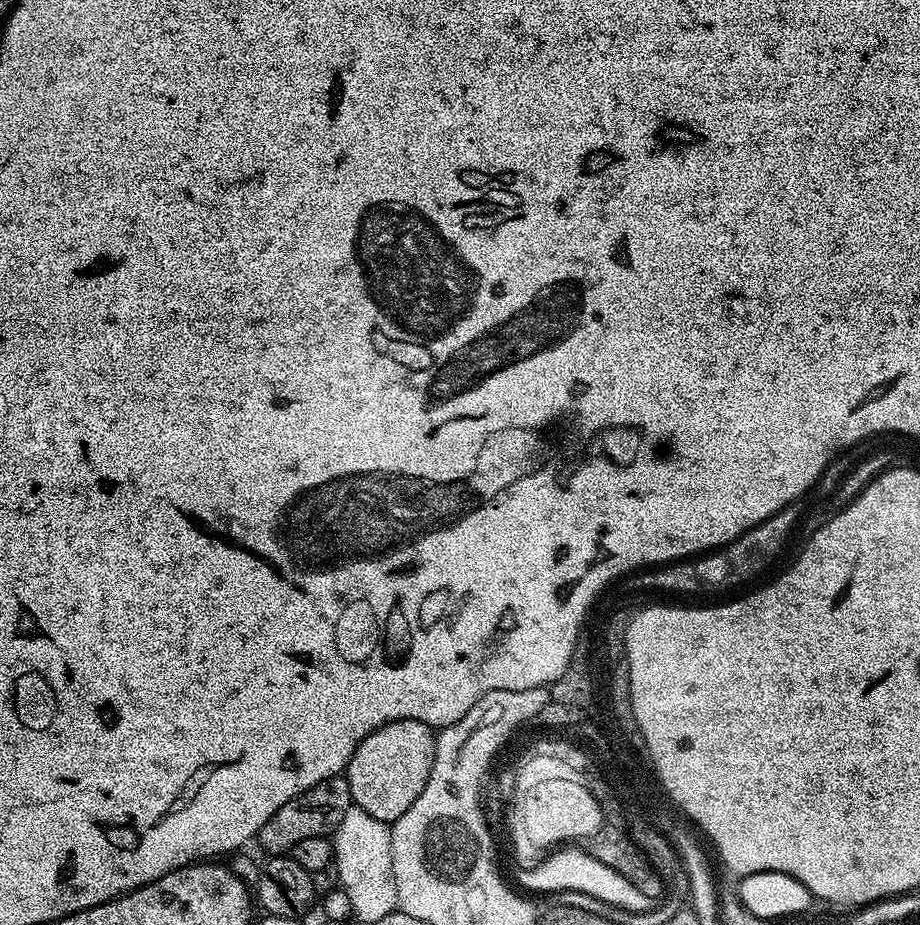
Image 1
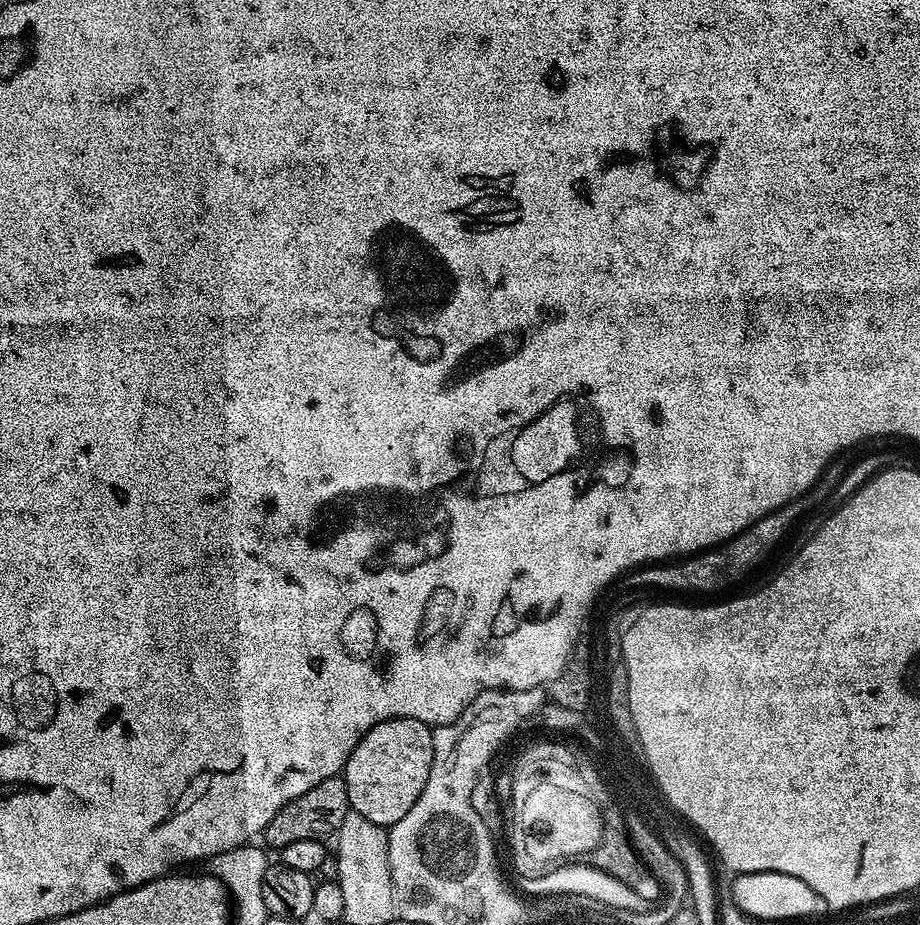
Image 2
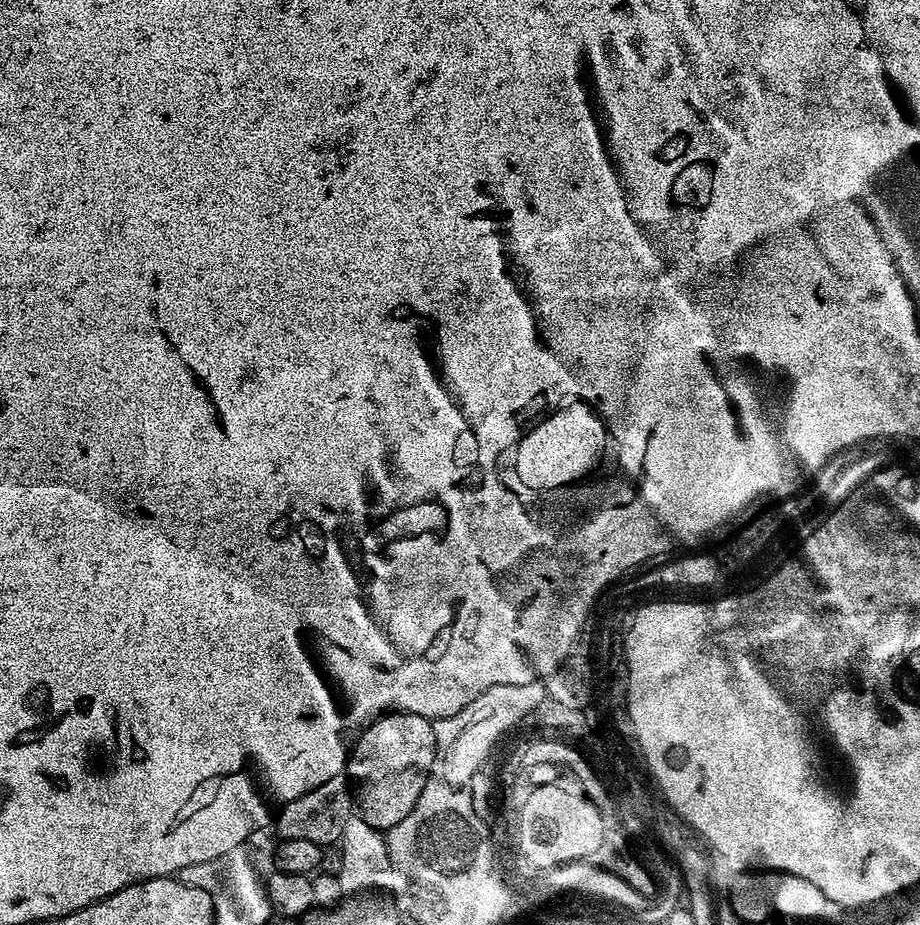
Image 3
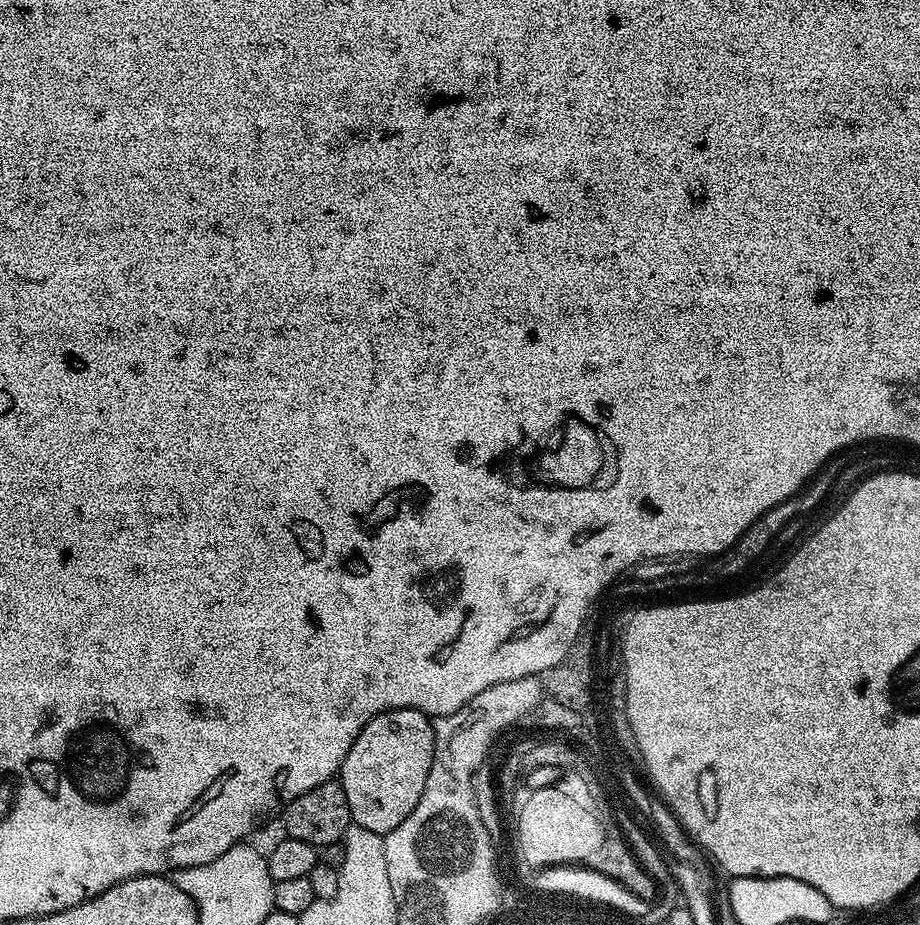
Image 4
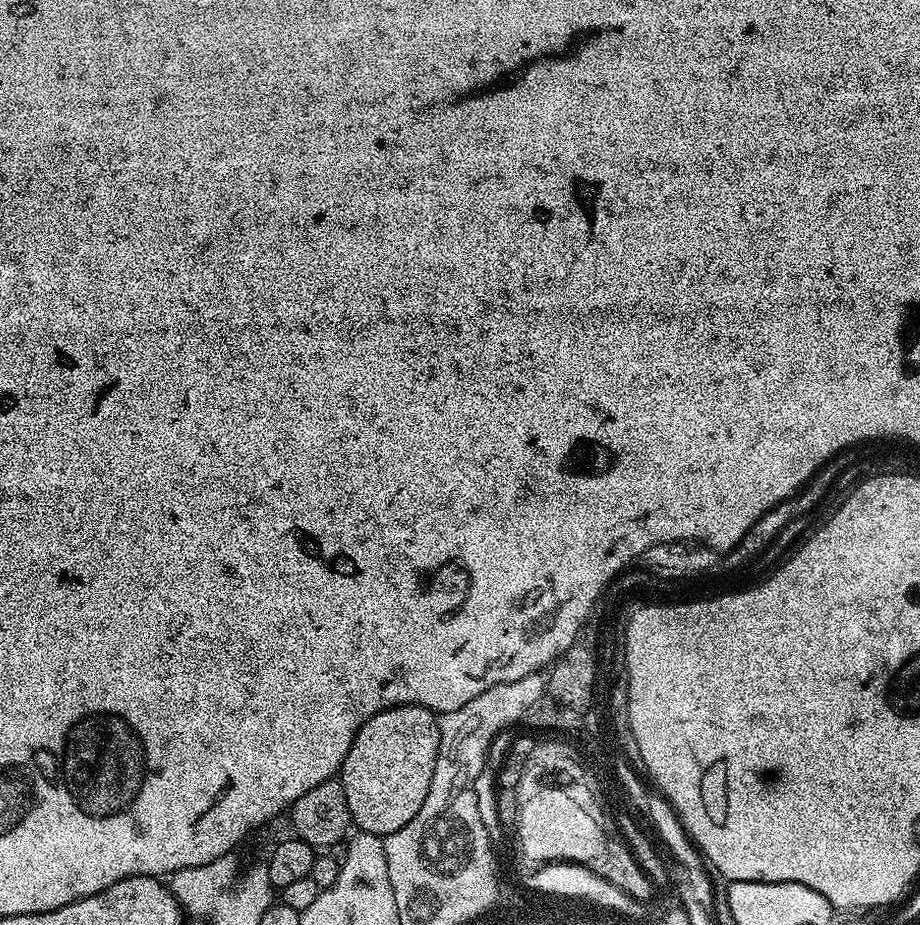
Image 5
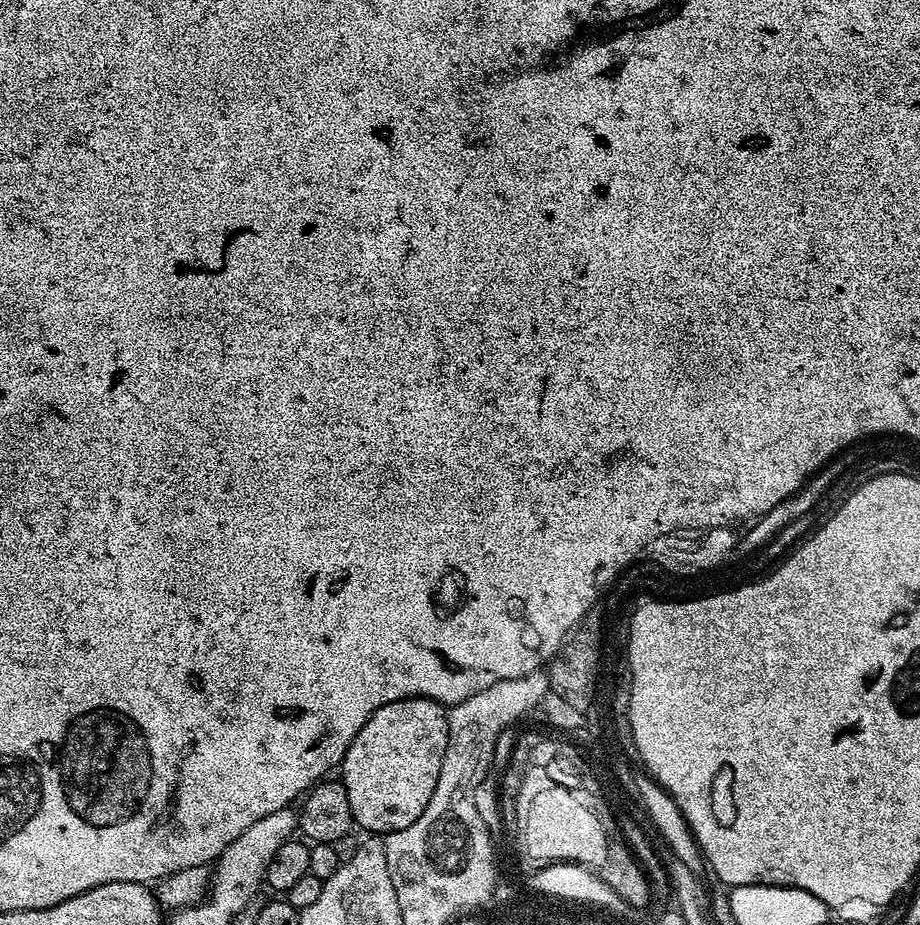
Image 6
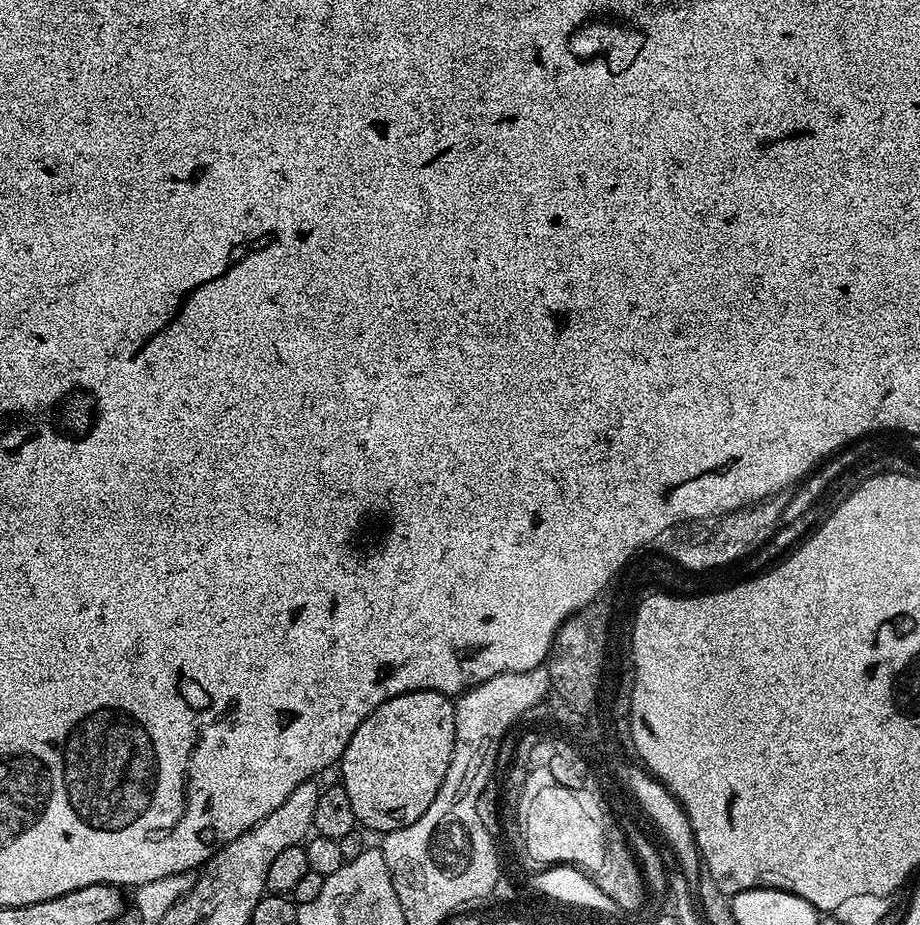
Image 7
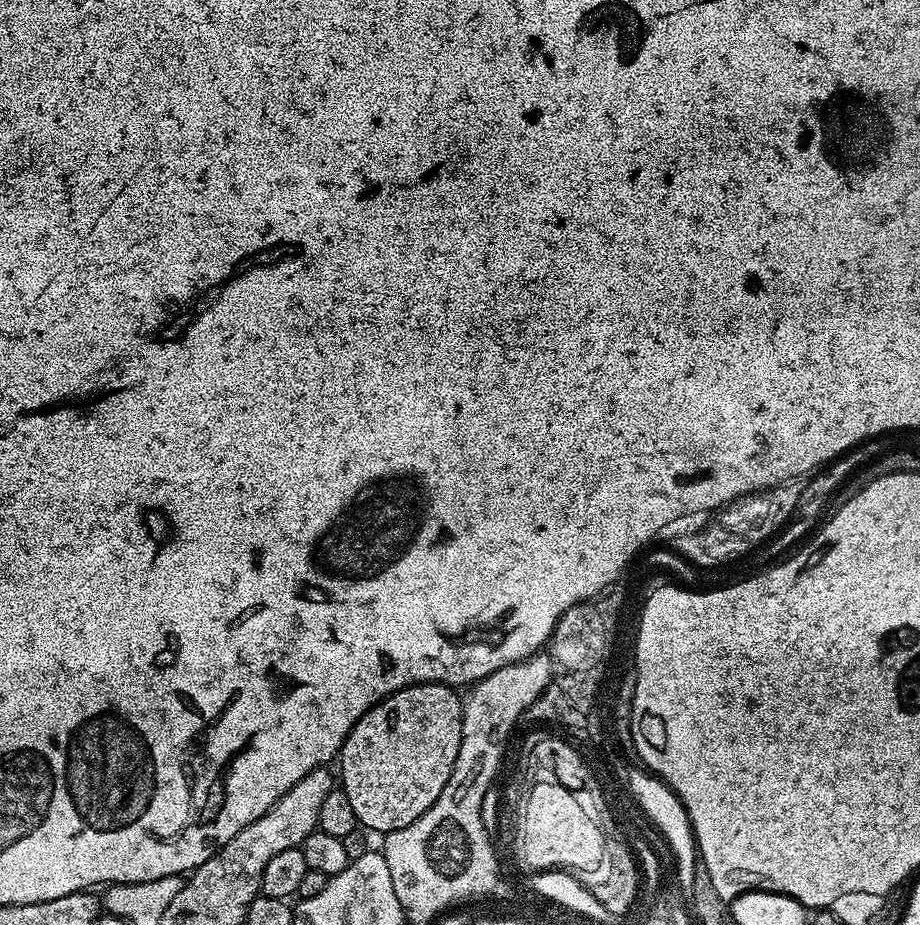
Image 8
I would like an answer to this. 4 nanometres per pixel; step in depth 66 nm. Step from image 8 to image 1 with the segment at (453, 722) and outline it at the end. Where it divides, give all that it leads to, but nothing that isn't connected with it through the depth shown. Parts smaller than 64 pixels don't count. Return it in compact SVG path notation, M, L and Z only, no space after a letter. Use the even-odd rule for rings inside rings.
M395 720L374 730L354 750L346 769L353 805L385 822L402 818L430 778L435 749L436 732L417 720Z

